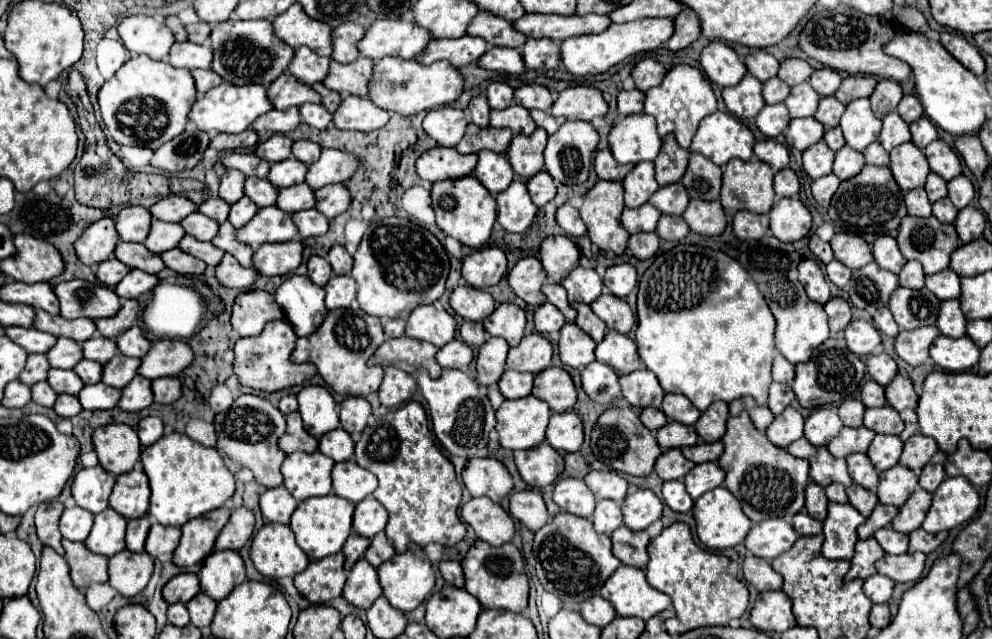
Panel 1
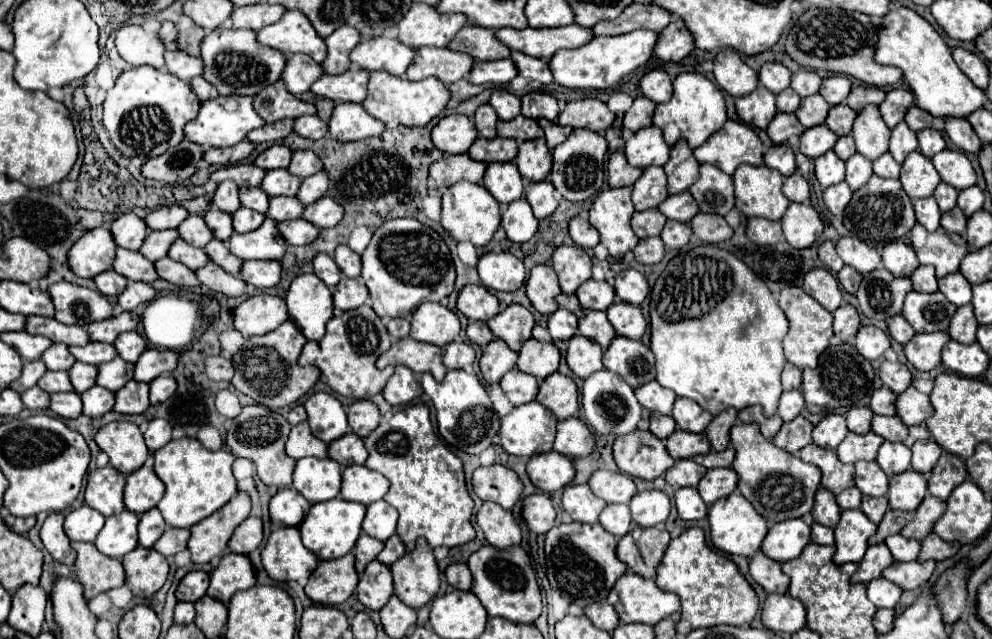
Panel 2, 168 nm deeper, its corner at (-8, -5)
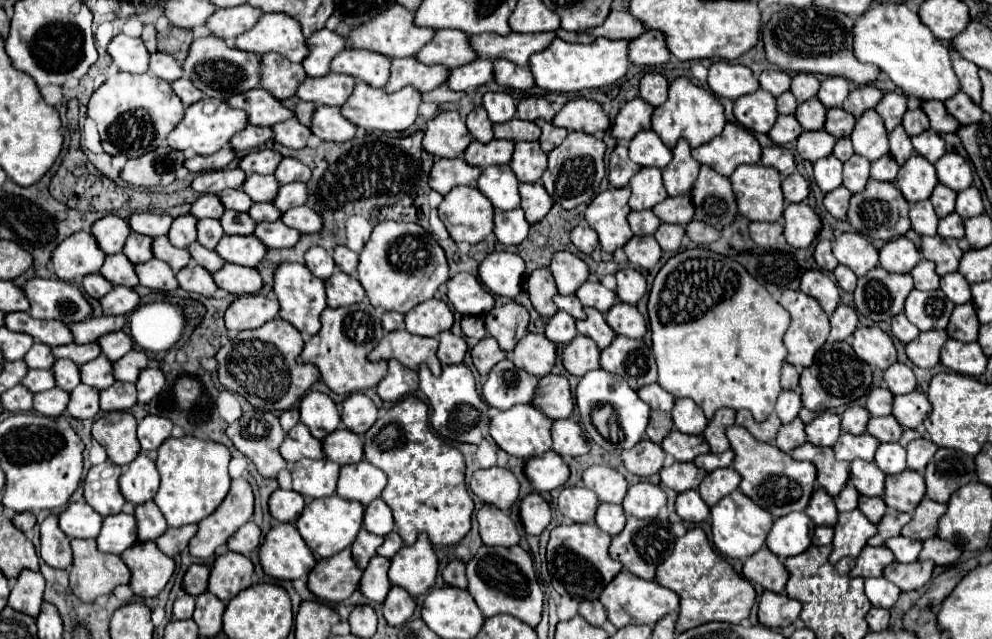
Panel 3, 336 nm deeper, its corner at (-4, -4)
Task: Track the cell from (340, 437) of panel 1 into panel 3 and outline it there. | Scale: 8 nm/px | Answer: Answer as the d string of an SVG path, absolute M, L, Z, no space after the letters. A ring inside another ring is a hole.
M336 429L322 441L324 455L338 463L338 465L350 465L362 461L362 441L358 435L354 435L348 429Z

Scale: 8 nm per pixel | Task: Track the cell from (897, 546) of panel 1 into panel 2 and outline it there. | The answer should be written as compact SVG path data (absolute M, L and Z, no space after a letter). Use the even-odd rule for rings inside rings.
M894 534L894 536L886 538L886 546L890 548L890 552L892 552L892 556L894 556L896 562L916 560L918 552L920 552L920 542L904 538L902 534Z

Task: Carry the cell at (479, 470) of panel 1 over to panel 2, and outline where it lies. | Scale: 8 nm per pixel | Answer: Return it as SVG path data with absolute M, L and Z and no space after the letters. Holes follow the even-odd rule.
M500 464L474 470L472 488L482 500L492 500L506 510L510 510L522 494L522 482L516 472Z

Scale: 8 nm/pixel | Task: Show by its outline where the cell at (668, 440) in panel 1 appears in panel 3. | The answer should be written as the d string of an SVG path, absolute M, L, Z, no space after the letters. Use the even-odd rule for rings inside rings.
M678 429L670 431L670 435L662 441L662 449L674 455L676 461L692 461L694 457L710 451L704 435L686 435Z

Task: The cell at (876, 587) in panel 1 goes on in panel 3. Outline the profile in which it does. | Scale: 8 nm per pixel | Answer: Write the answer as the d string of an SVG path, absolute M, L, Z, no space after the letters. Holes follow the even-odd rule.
M880 577L880 579L866 579L866 597L870 599L870 603L874 607L884 607L890 609L896 601L898 601L900 589L890 583L888 579Z

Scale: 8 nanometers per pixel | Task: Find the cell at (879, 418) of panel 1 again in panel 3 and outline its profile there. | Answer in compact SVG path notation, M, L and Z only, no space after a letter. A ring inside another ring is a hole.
M888 415L888 417L870 417L866 431L870 435L874 435L876 439L880 439L882 443L884 441L898 441L900 435L902 435L902 427L892 415Z

